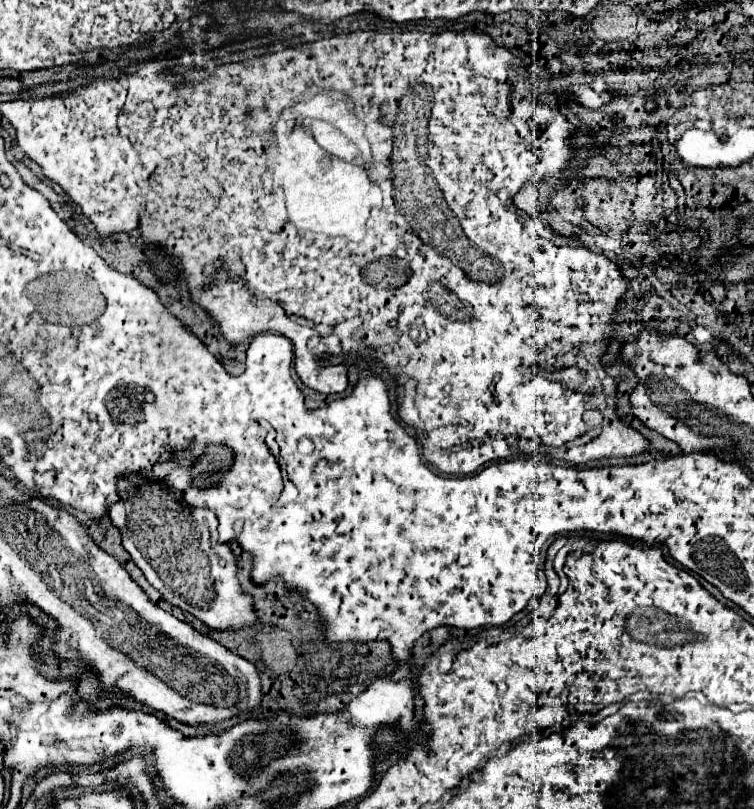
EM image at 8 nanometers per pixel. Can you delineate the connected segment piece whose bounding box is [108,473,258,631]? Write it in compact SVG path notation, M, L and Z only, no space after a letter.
M128 473L128 477L120 477L118 493L120 493L120 501L108 505L108 517L112 525L118 527L122 533L124 549L130 553L134 563L142 569L148 583L156 587L170 605L192 613L208 629L236 631L236 629L256 625L258 617L254 611L252 595L244 593L240 587L236 575L238 563L234 551L230 549L230 543L218 541L218 531L216 531L218 519L212 513L212 509L190 507L184 501L182 491L174 491L168 485L160 485L156 477L140 477L138 473Z

